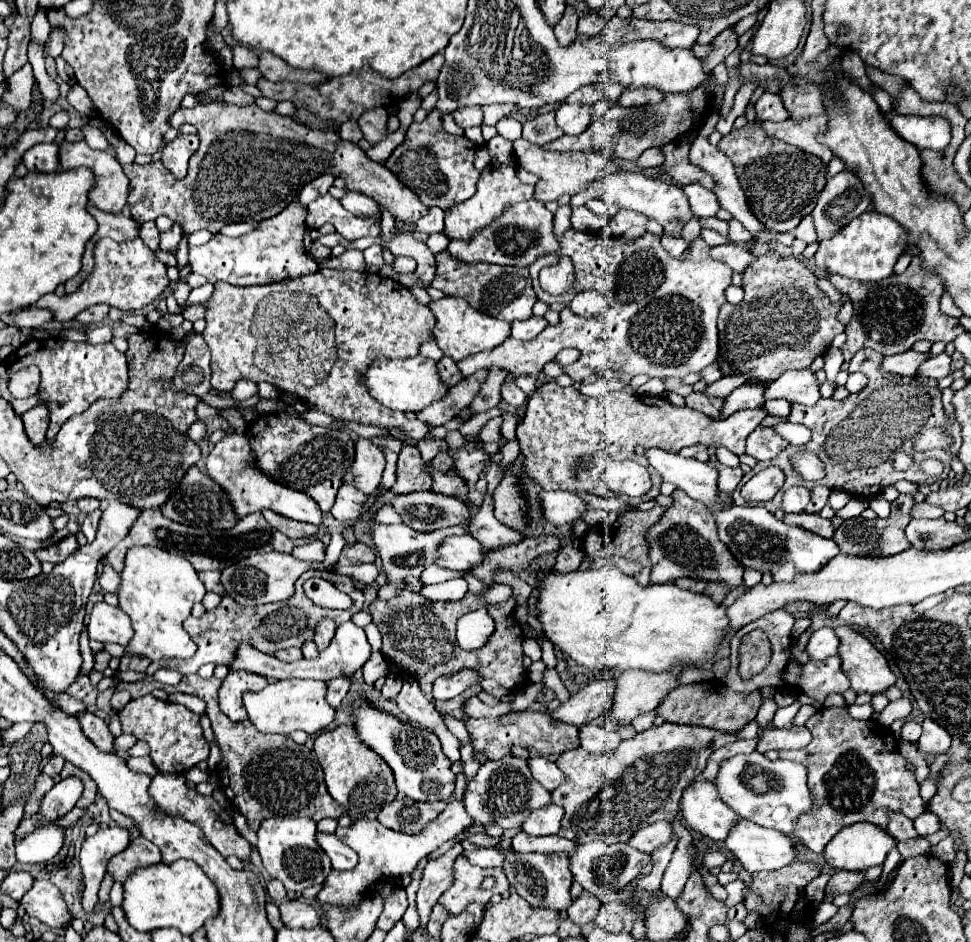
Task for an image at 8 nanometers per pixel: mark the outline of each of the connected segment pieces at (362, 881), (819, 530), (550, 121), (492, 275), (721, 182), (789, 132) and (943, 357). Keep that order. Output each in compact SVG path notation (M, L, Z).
M452 802L446 806L446 810L436 820L428 822L416 834L404 834L404 832L390 830L390 828L382 826L378 820L356 820L348 828L338 826L336 836L346 846L354 848L354 852L358 854L358 864L352 870L332 870L328 874L322 890L316 896L316 904L320 908L330 904L330 906L342 908L344 912L354 912L360 906L360 902L366 898L368 888L372 888L380 882L396 880L404 874L412 874L412 870L416 868L416 864L422 858L426 858L432 850L436 850L444 842L452 840L460 832L464 832L470 824L472 824L472 818L468 816L464 802Z
M802 512L802 514L786 514L784 516L784 522L786 524L800 526L800 528L806 528L806 530L812 530L814 534L824 536L824 538L832 538L832 534L834 534L832 522L830 520L824 520L820 514L808 514L808 512Z
M554 110L548 112L548 114L542 114L542 116L536 116L532 120L528 120L524 124L524 134L522 134L528 142L540 146L540 144L546 144L548 140L556 140L562 136L560 128L556 128L556 122L554 122Z
M444 252L436 254L436 278L432 282L434 288L442 290L446 296L464 298L472 308L478 308L480 312L514 322L514 320L528 320L532 316L532 304L536 302L536 294L532 290L532 280L528 274L528 268L522 266L498 266L498 264L460 264L458 260L452 260L452 256Z
M714 112L714 114L708 118L708 122L698 130L698 136L694 138L694 142L692 142L692 146L690 146L690 164L702 168L706 174L710 174L710 176L714 178L716 186L714 186L712 192L718 196L720 206L722 206L724 210L728 210L738 222L742 222L744 228L752 232L752 236L756 236L756 232L764 230L764 226L752 216L750 208L748 208L748 204L746 204L744 192L742 192L742 188L740 188L740 184L738 184L738 178L736 178L736 174L734 174L734 166L732 166L732 162L730 162L730 160L728 160L728 158L716 148L716 146L708 144L708 136L714 132L714 126L716 126L716 112Z
M816 116L812 120L804 120L804 122L794 122L794 120L784 120L780 124L774 124L774 122L762 122L764 130L778 138L778 140L784 140L792 146L798 146L800 150L808 152L808 154L814 154L818 156L824 164L828 164L834 154L832 150L828 150L824 144L818 142L818 136L826 132L826 126L828 126L828 116Z
M946 352L938 354L938 356L932 356L930 360L926 360L920 368L920 376L928 376L928 378L934 378L934 380L940 380L944 376L950 376L950 356Z

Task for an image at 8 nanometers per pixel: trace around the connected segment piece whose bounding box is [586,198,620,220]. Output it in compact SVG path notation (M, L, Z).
M600 198L586 202L586 208L588 208L588 210L592 210L594 214L598 214L598 216L608 218L608 220L610 220L610 218L614 218L614 216L616 216L616 212L620 210L620 206L618 206L618 204L612 204L612 202L606 202L606 200L600 200Z

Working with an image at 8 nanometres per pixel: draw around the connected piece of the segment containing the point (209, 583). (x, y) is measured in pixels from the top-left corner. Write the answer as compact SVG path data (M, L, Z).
M204 572L204 576L200 576L200 580L204 582L208 592L216 592L220 596L226 596L226 590L220 584L220 572Z

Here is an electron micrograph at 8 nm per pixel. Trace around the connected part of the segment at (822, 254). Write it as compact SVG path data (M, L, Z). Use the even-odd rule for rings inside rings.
M866 210L844 228L840 228L834 238L820 240L818 252L814 254L814 264L820 272L834 272L858 282L878 282L892 276L896 260L904 254L908 242L908 232L894 218L878 214L876 210Z

